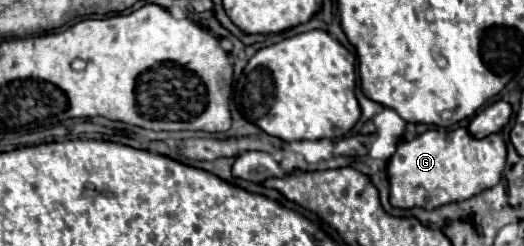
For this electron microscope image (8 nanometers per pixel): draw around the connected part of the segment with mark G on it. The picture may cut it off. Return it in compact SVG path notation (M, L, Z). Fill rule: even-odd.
M456 128L456 130L428 130L420 136L416 136L410 142L400 142L394 156L388 162L388 182L390 182L390 204L394 208L424 208L434 210L450 202L462 202L476 194L480 194L486 188L492 188L500 182L502 170L506 164L506 144L500 134L490 134L482 140L476 140L470 136L468 130Z

